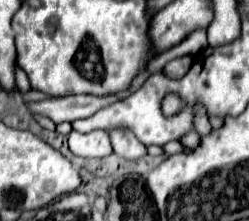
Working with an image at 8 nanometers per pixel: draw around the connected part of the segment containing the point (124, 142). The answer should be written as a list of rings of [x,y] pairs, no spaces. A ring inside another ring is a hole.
[[[112,129],[108,131],[114,153],[118,153],[120,157],[126,159],[140,159],[146,155],[146,147],[134,137],[134,133],[126,131],[126,129]]]

